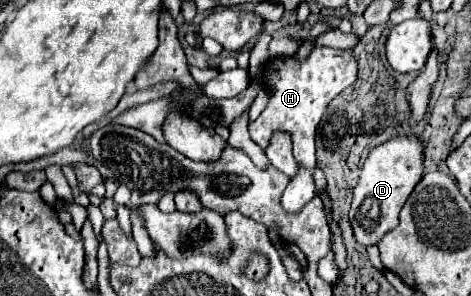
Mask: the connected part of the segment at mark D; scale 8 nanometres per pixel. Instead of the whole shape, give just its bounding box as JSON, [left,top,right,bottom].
[348,134,424,246]

